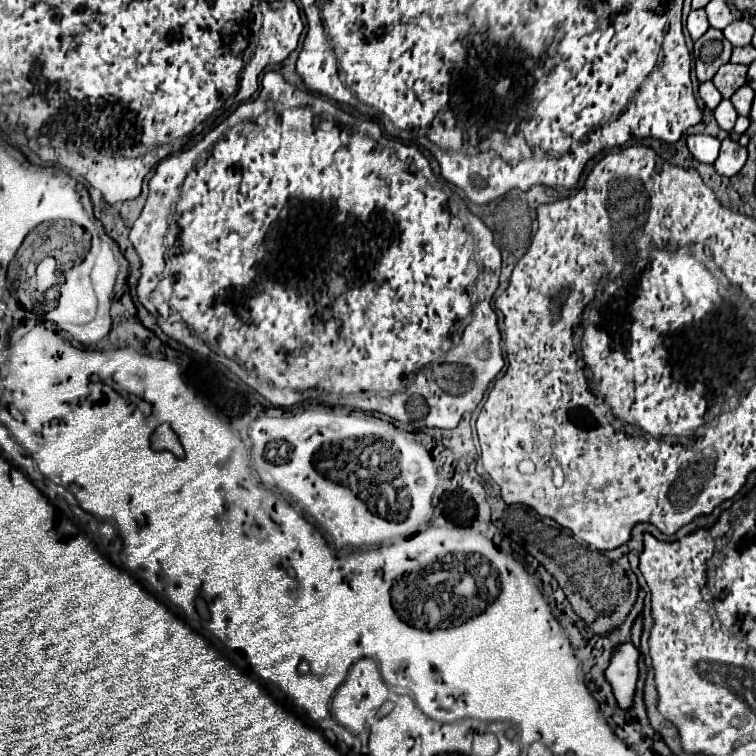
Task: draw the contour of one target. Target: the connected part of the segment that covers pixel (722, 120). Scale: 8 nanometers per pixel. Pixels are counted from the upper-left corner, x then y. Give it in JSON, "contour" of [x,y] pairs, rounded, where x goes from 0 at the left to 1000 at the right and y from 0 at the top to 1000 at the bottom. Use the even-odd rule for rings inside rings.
{"contour":[[[956,131],[956,134],[951,136],[951,142],[946,144],[946,157],[948,157],[948,163],[951,163],[951,168],[954,168],[956,173],[970,173],[975,155],[978,155],[978,152],[975,152],[970,136],[962,134],[962,131]]]}

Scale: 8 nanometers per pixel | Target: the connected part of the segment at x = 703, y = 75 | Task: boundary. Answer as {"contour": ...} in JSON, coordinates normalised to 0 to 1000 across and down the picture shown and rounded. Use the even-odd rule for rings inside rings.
{"contour":[[[938,38],[927,52],[919,54],[919,94],[922,104],[940,107],[948,97],[948,91],[959,83],[964,83],[970,70],[970,60],[959,52],[956,41],[951,38]]]}

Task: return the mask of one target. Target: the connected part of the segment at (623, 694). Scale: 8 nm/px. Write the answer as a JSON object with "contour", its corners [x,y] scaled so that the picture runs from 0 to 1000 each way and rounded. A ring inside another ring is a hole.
{"contour":[[[827,851],[813,861],[813,866],[800,888],[800,896],[811,909],[816,933],[824,940],[837,935],[840,909],[843,909],[843,898],[845,898],[843,874],[845,874],[845,858],[840,853]]]}

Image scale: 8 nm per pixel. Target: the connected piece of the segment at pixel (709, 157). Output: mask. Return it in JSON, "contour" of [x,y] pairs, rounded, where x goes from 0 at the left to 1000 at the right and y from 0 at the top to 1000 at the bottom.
{"contour":[[[911,179],[909,181],[909,192],[911,192],[914,205],[922,213],[946,216],[946,210],[951,208],[954,187],[948,181],[940,181],[940,179]]]}

